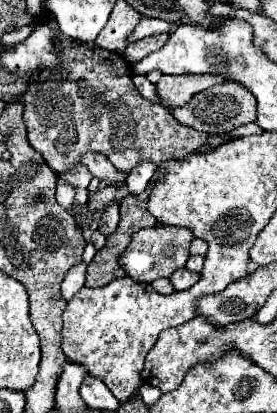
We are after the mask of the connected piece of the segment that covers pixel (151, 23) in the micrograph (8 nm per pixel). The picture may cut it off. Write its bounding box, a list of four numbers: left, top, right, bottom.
[129,18,171,42]

